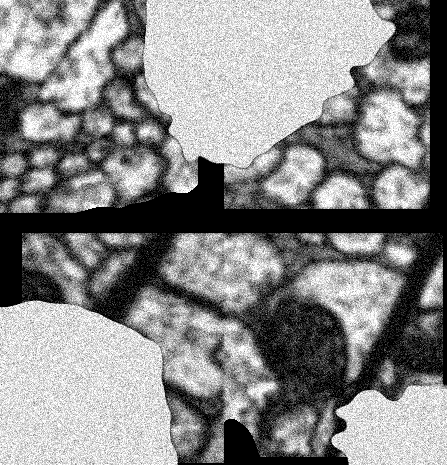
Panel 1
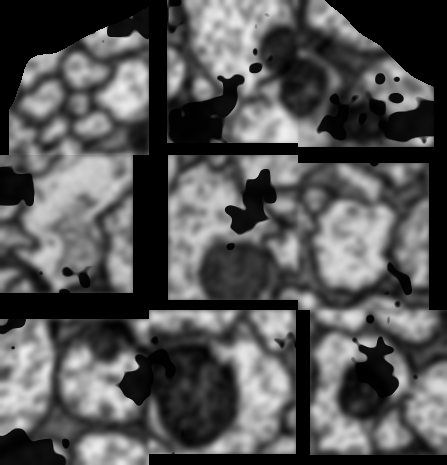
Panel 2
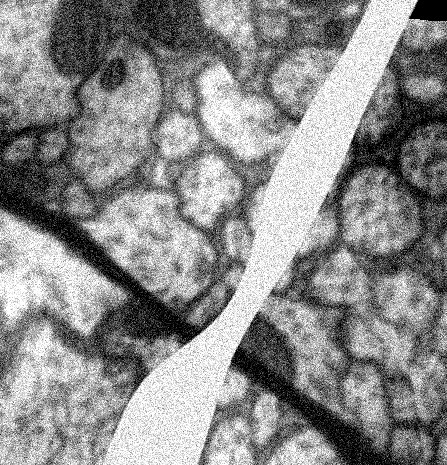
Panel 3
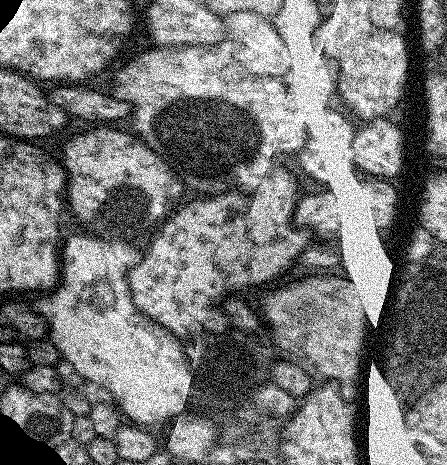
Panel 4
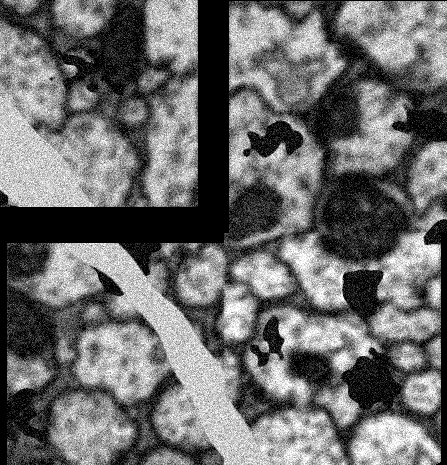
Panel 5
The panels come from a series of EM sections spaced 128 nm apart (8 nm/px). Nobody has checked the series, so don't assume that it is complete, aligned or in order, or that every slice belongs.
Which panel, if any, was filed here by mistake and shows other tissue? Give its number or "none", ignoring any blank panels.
none

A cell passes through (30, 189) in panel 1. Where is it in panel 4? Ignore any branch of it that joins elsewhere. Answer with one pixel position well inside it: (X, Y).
(103, 452)

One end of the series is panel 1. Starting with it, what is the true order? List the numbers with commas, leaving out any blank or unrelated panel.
1, 2, 5, 4, 3

